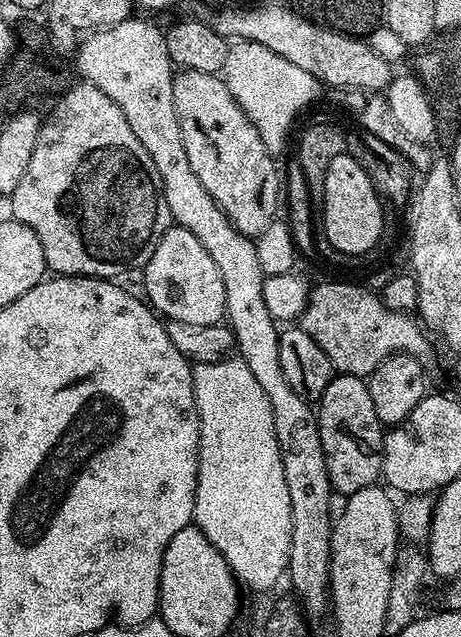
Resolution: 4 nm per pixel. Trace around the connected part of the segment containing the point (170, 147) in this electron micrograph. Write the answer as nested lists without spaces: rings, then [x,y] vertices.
[[[135,21],[104,26],[102,30],[86,35],[74,51],[73,66],[82,81],[101,88],[101,92],[105,92],[105,96],[125,112],[125,120],[129,120],[133,136],[141,140],[145,152],[149,152],[149,156],[153,156],[153,164],[157,164],[157,172],[163,181],[165,204],[169,204],[174,225],[193,232],[193,236],[201,240],[205,252],[209,252],[213,264],[217,264],[217,272],[221,272],[221,284],[225,284],[225,322],[235,336],[234,349],[249,372],[253,372],[257,384],[261,384],[265,396],[269,396],[269,404],[273,408],[273,432],[277,432],[277,448],[285,468],[285,485],[289,487],[289,508],[293,516],[287,561],[289,579],[295,589],[293,594],[308,619],[326,619],[331,605],[329,568],[333,491],[325,468],[325,452],[321,448],[317,410],[312,403],[293,392],[281,370],[278,358],[281,330],[275,318],[269,316],[269,308],[265,308],[265,296],[261,296],[265,275],[257,260],[254,241],[233,228],[213,196],[205,192],[193,168],[189,168],[189,156],[185,156],[181,124],[173,104],[173,63],[167,51],[164,31],[158,30],[151,22]]]

